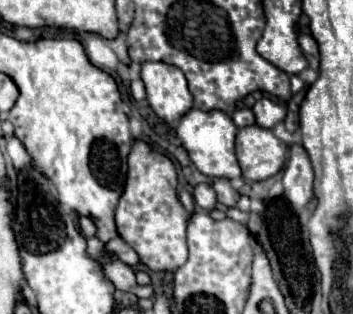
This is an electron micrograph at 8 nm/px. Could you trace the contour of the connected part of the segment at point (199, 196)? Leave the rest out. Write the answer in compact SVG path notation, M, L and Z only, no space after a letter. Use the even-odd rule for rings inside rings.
M198 184L194 188L194 202L198 208L206 210L206 212L212 212L214 206L216 206L216 192L210 184Z

